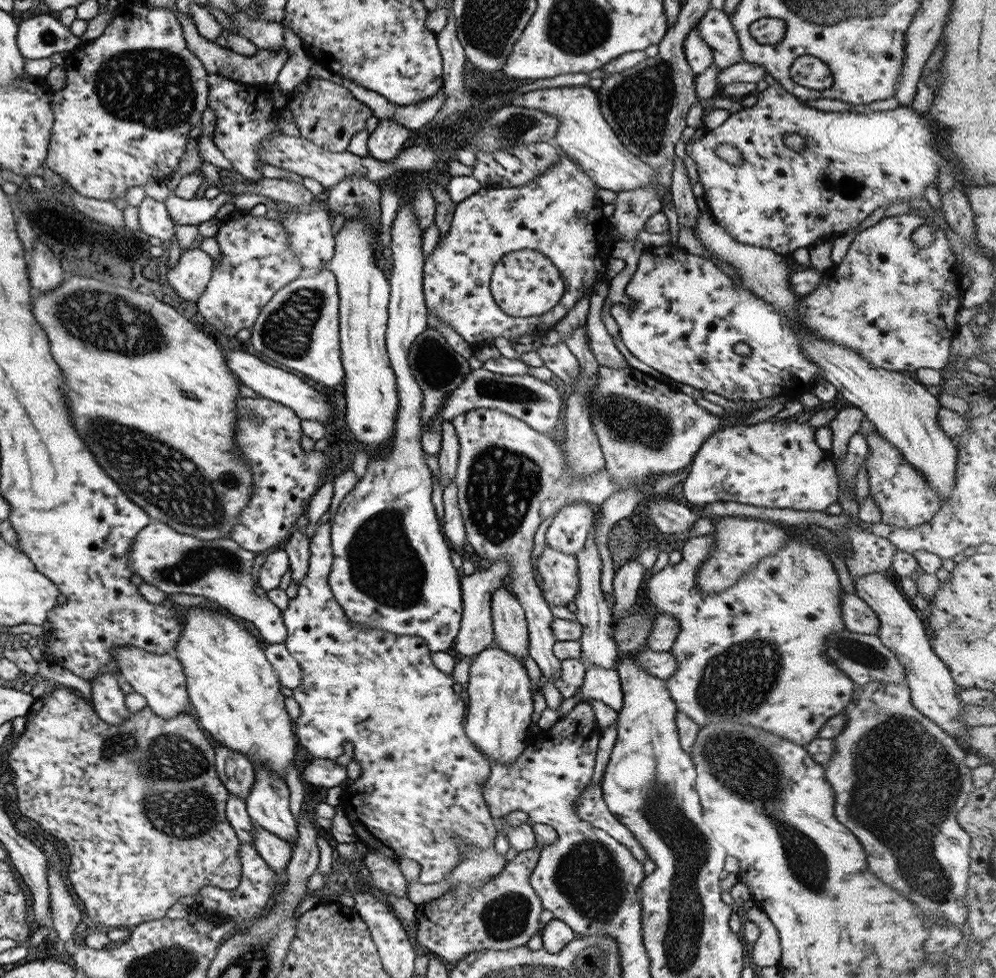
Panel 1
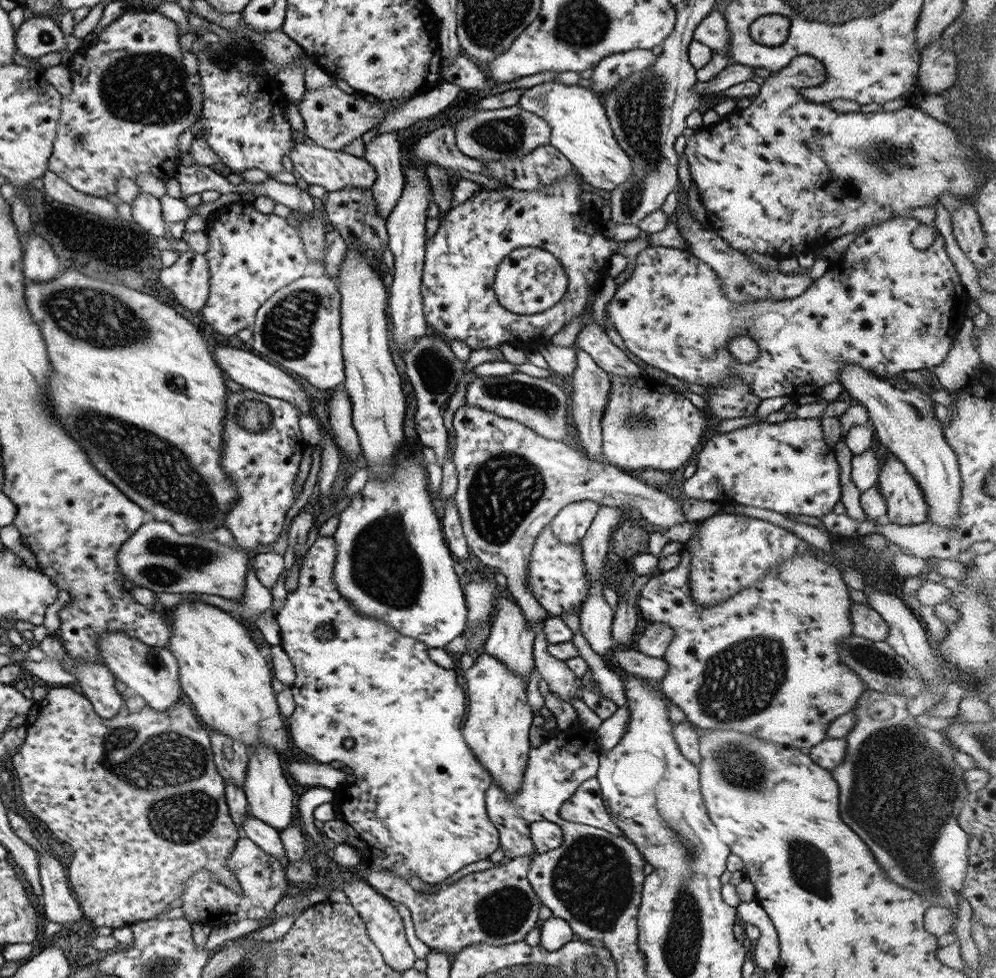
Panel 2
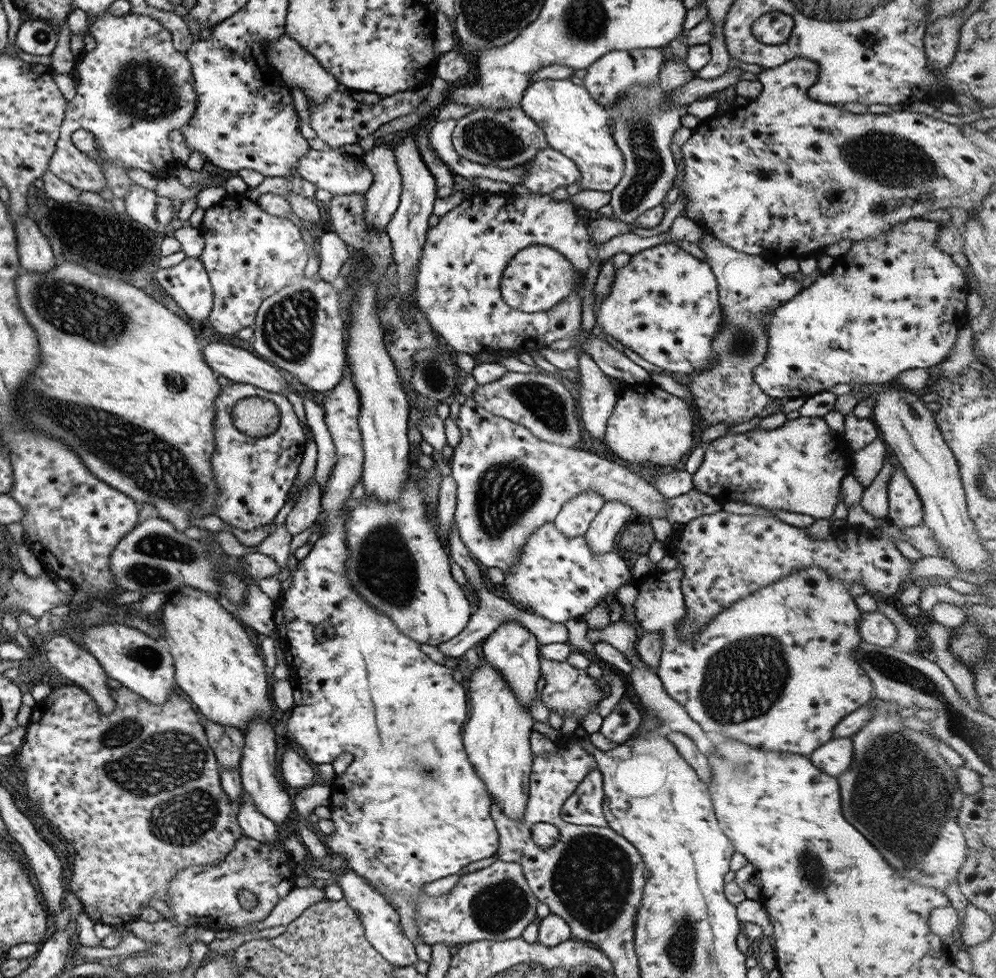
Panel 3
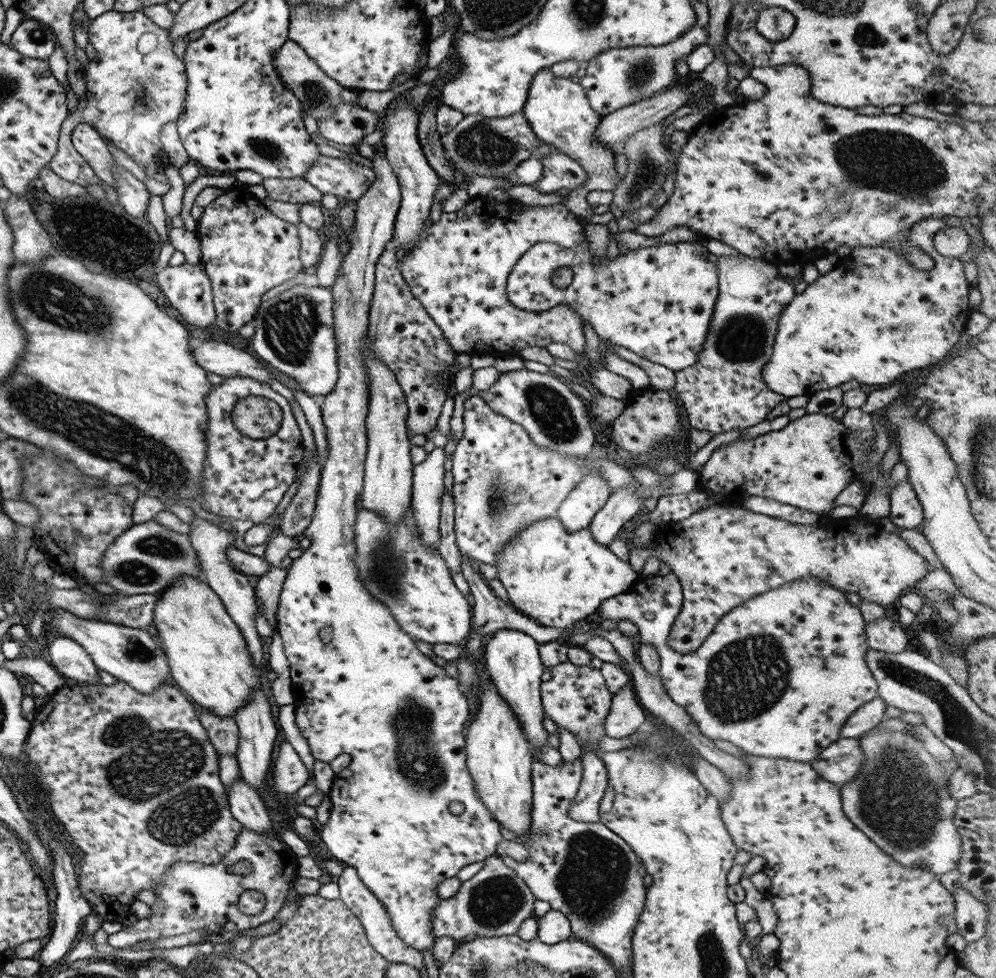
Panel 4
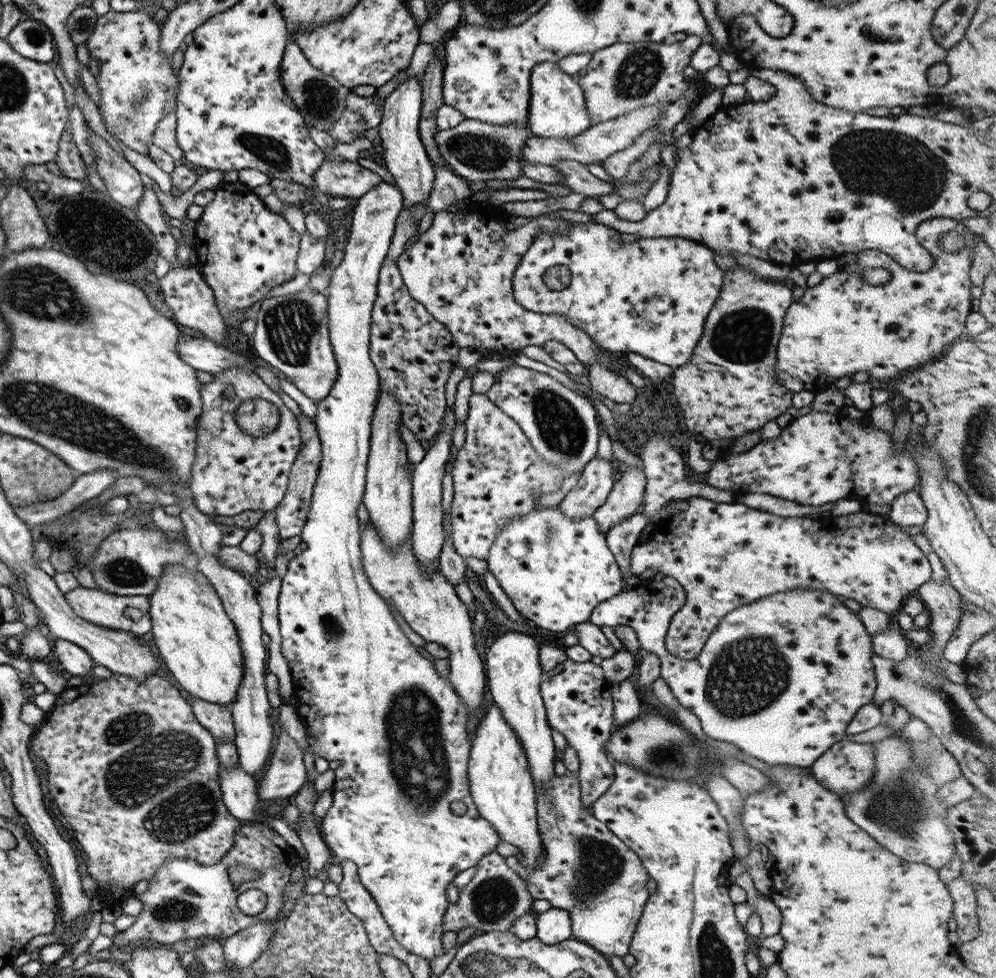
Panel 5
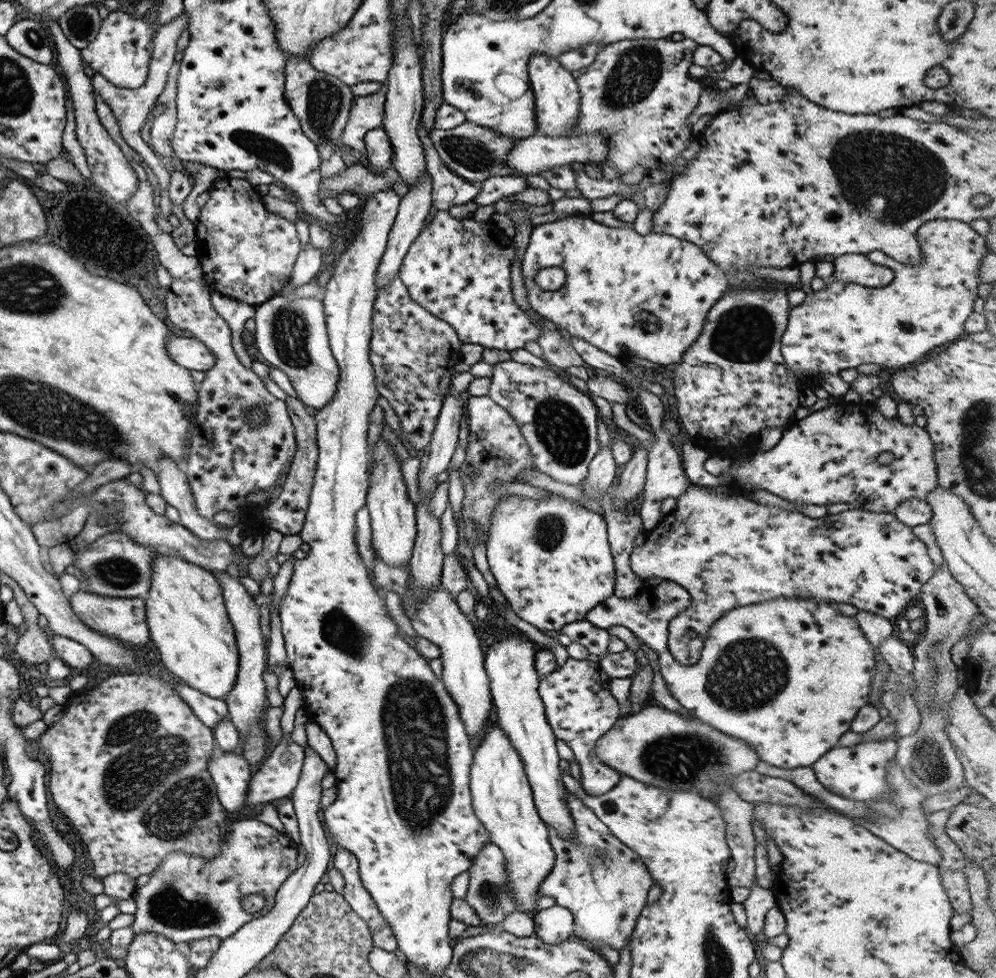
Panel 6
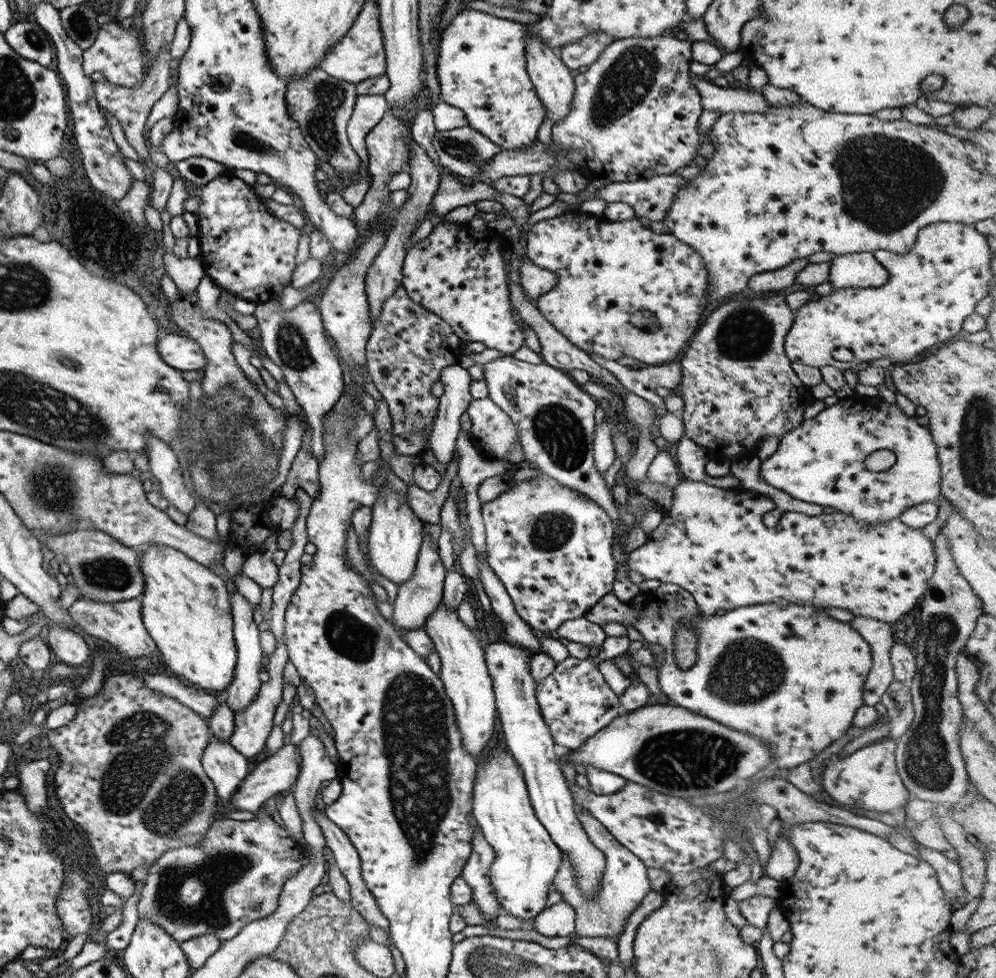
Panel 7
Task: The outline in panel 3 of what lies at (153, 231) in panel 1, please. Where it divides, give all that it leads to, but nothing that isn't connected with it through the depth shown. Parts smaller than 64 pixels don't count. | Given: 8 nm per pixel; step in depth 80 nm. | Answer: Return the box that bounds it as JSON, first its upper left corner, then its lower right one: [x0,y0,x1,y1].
[122,182,161,232]

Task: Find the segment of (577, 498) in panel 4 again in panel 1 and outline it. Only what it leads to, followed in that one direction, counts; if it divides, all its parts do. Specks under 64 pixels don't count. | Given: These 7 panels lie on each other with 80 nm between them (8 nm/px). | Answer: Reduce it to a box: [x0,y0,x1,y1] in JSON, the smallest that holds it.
[544,503,594,554]

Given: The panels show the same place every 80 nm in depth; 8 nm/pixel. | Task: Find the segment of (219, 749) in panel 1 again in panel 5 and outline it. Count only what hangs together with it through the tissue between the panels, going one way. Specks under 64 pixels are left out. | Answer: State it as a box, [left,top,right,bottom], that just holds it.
[187,694,234,743]

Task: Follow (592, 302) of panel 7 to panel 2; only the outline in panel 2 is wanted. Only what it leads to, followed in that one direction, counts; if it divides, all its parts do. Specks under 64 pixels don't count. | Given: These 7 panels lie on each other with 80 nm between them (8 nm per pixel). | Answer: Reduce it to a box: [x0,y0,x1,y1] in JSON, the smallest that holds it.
[491,215,969,401]

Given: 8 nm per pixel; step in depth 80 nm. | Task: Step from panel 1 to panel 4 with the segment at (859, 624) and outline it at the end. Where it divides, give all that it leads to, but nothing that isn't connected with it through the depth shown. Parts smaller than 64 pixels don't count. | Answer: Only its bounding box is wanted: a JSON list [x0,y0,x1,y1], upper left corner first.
[864,619,908,652]

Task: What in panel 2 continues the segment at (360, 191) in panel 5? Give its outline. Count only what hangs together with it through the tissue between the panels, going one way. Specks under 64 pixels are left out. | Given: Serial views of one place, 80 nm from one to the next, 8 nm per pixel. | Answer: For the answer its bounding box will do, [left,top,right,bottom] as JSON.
[288,144,376,192]

